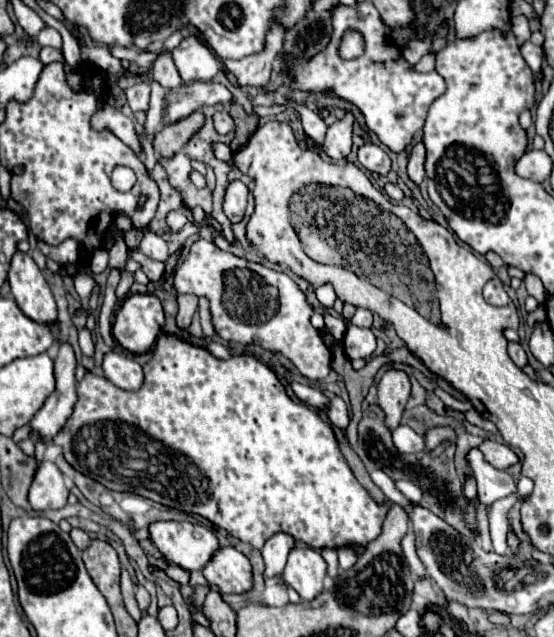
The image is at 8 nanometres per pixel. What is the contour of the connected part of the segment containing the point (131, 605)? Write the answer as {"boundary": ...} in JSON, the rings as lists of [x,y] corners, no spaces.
{"boundary":[[[122,569],[122,597],[124,597],[126,611],[132,615],[134,621],[140,621],[140,609],[138,609],[136,599],[134,599],[134,583],[132,583],[126,569]]]}

